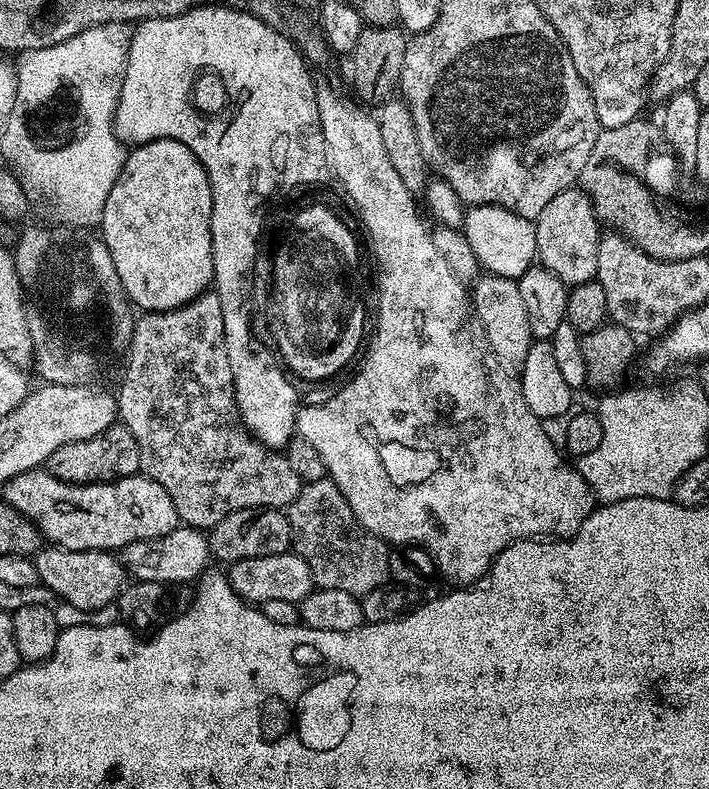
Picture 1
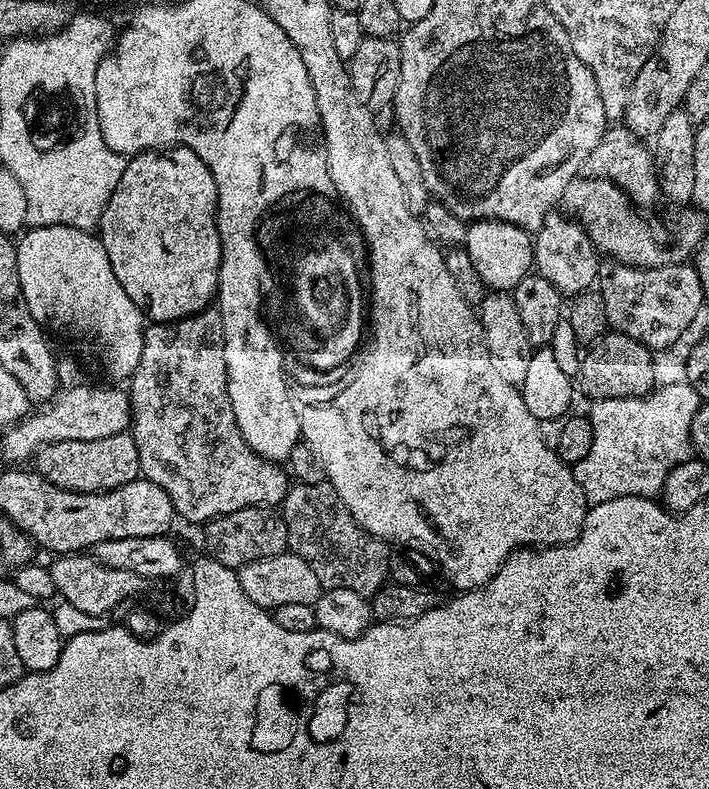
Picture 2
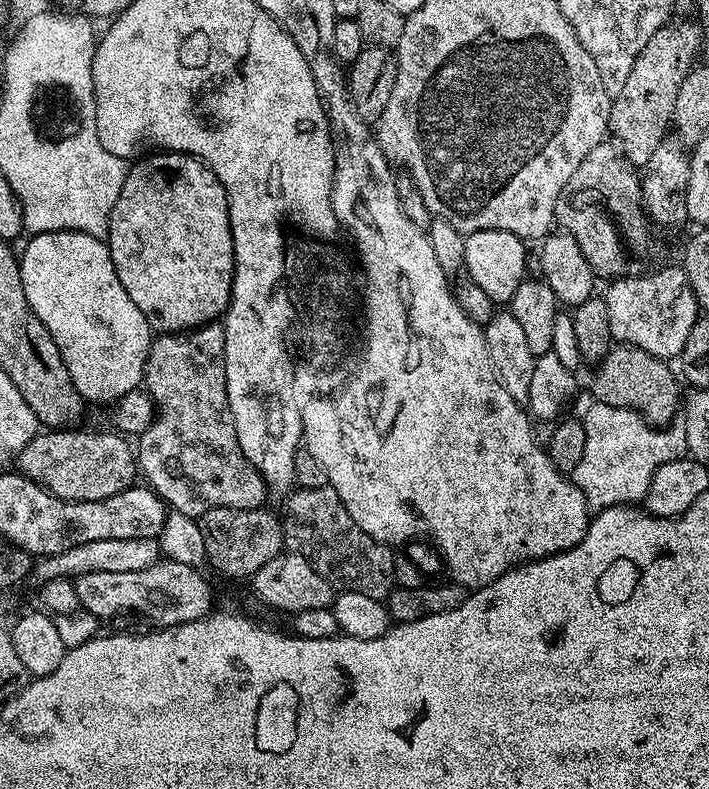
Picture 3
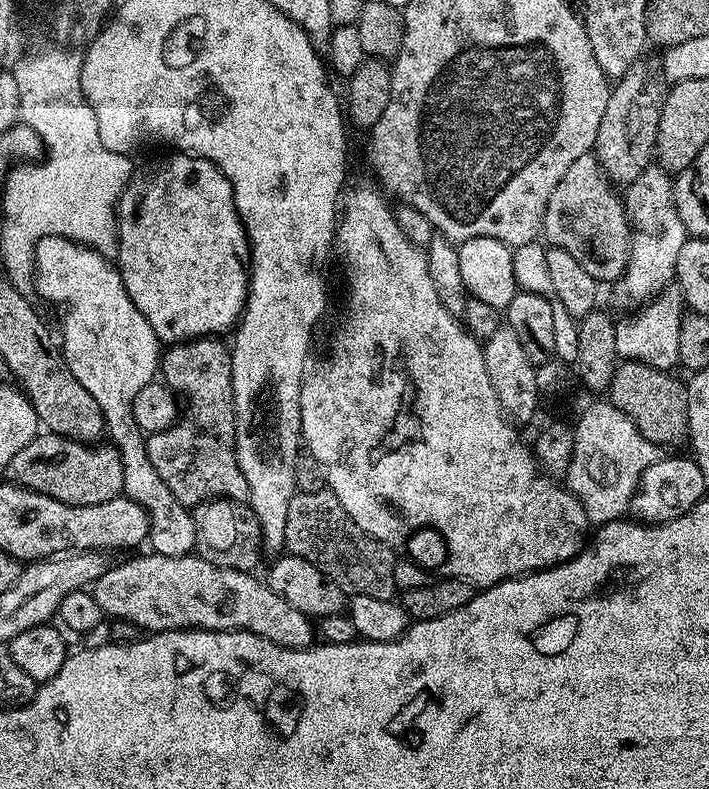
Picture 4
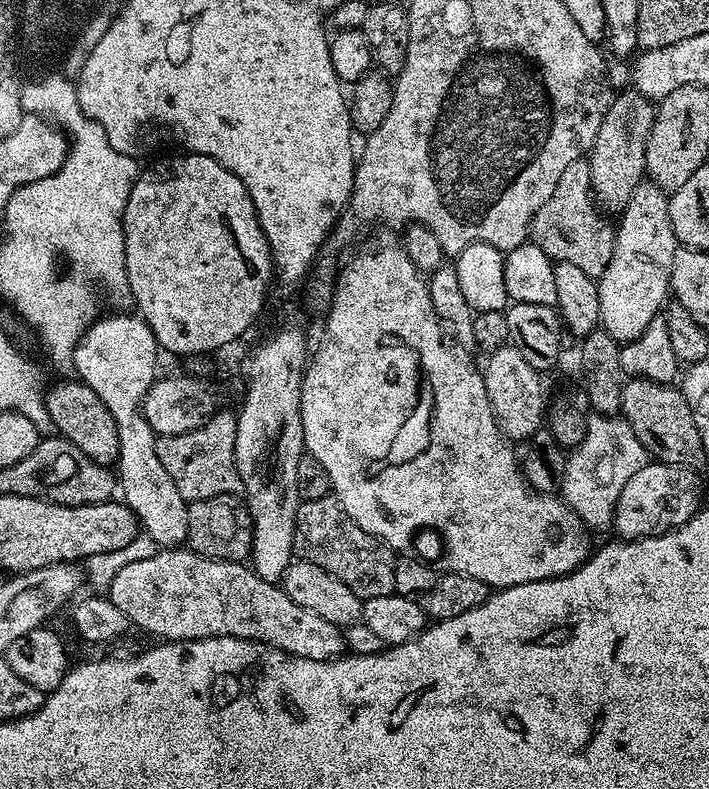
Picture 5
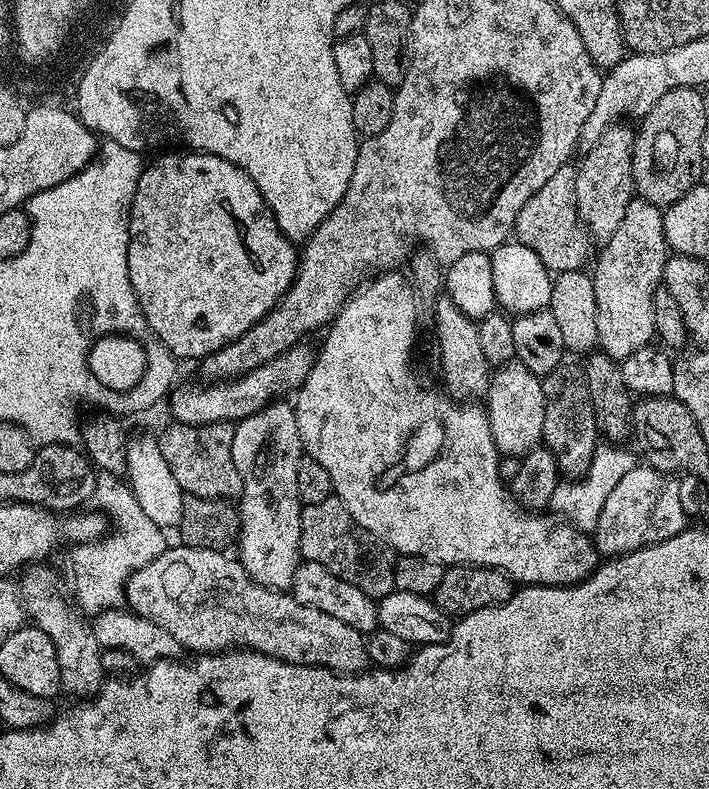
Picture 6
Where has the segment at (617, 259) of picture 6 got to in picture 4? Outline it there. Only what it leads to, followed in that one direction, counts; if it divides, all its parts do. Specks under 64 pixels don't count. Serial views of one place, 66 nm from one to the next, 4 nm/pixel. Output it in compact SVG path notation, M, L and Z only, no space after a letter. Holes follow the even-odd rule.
M659 163L649 164L638 178L634 178L632 184L627 185L622 199L624 207L628 210L628 222L632 225L632 250L628 258L628 265L620 279L615 281L616 300L620 304L639 305L647 302L653 296L657 296L661 289L669 287L676 279L676 263L678 262L678 250L690 238L686 226L682 226L682 218L678 218L678 206L676 205L676 186L673 177Z

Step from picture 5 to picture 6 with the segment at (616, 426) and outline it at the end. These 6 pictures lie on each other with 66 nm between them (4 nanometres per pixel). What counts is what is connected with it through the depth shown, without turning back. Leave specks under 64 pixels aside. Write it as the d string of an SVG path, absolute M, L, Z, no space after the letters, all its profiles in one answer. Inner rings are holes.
M600 442L596 445L593 460L583 476L561 479L560 484L554 486L554 494L550 498L548 508L565 524L573 524L578 531L595 533L598 517L602 515L602 506L606 506L606 498L610 498L614 486L622 482L625 474L630 474L630 470L637 467L637 453L629 448L611 442Z

